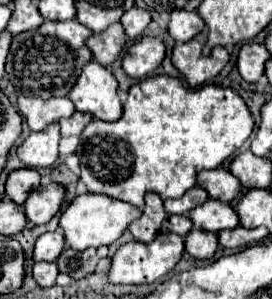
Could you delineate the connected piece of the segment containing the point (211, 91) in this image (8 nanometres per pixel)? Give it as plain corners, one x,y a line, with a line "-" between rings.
166,74
148,76
130,86
120,120
104,122
94,118
86,130
82,130
82,144
76,150
76,154
82,156
80,182
86,184
88,192
108,194
138,208
142,208
146,192
156,192
162,200
178,198
196,184
196,174
200,170
218,168
228,160
248,140
252,130
254,118
244,100
232,88
206,84
196,90
186,88
178,78

